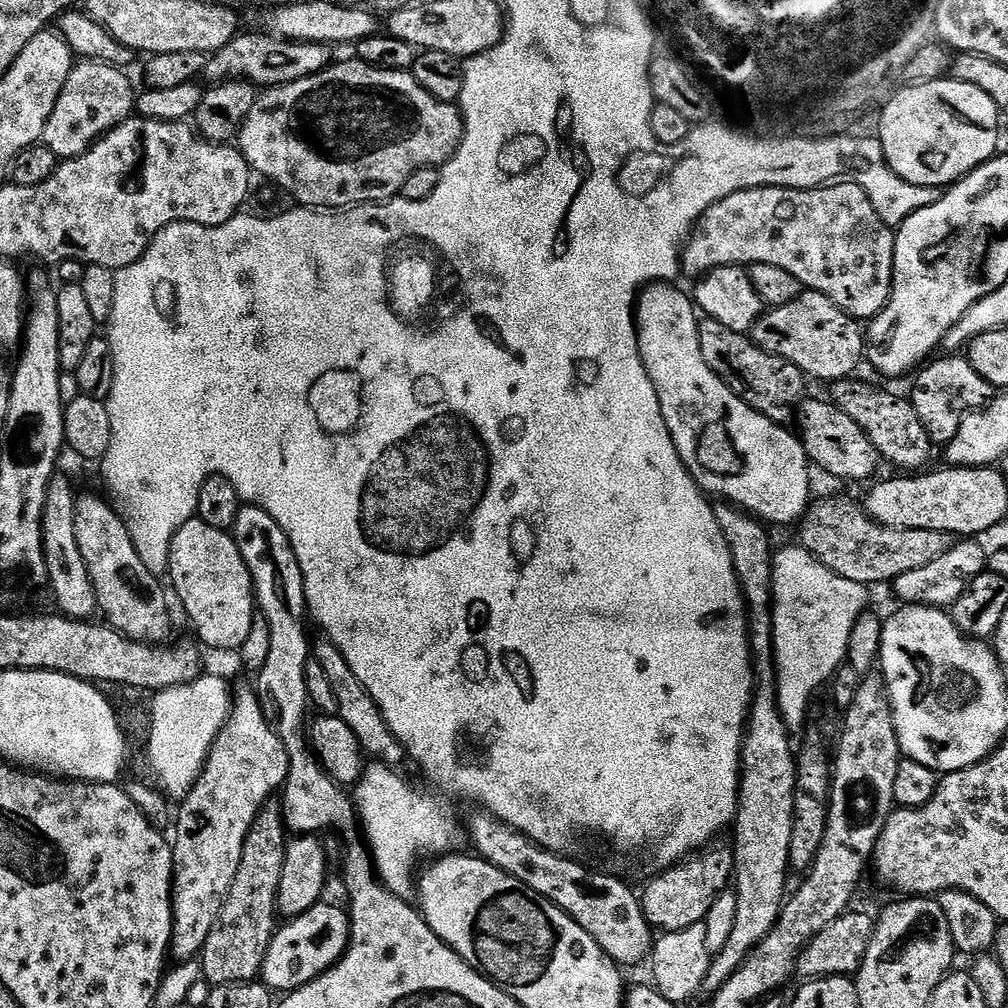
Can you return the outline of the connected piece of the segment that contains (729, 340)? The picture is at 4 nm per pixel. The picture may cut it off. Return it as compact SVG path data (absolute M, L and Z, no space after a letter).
M704 318L700 320L700 333L698 334L698 346L702 346L702 358L706 358L706 366L746 402L758 414L770 418L775 424L785 426L793 423L794 413L797 411L801 400L805 399L804 383L806 377L794 362L786 362L786 358L770 354L759 348L752 341L751 335L734 330L726 330L722 322Z

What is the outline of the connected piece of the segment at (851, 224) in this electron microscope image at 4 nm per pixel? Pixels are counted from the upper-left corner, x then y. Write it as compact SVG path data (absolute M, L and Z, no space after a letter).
M831 182L820 188L808 188L805 186L799 186L799 188L795 188L795 186L786 188L751 188L722 198L714 206L710 206L710 210L706 210L700 215L699 222L696 223L691 236L688 237L682 249L682 272L685 277L688 275L692 276L691 278L699 278L706 275L707 272L713 272L713 270L722 266L734 266L735 264L751 266L766 262L770 266L779 266L781 270L790 270L790 274L794 274L794 278L798 278L798 282L802 282L805 289L820 292L826 298L830 298L830 302L837 304L848 316L853 316L853 318L861 322L868 322L884 309L886 302L890 298L892 275L894 274L895 241L896 237L893 229L888 228L886 222L882 222L882 218L878 218L874 206L870 206L870 198L866 198L866 190L862 190L853 184Z

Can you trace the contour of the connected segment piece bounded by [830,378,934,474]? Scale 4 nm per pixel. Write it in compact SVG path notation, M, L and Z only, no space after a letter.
M849 378L838 380L831 385L831 399L843 412L850 414L858 426L870 438L881 461L890 463L896 470L908 474L916 474L927 469L932 460L934 445L930 434L926 434L926 426L922 426L922 418L918 418L918 410L914 410L911 399L907 395L899 396L896 392L887 392L876 384L867 384L864 380Z

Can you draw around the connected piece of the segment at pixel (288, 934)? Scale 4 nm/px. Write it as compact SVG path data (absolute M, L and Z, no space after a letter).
M321 902L306 910L306 914L291 917L273 932L260 966L259 979L273 993L297 992L341 960L348 949L349 931L348 913L341 905L339 908L336 904Z

